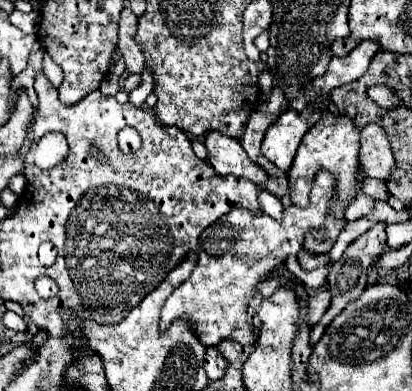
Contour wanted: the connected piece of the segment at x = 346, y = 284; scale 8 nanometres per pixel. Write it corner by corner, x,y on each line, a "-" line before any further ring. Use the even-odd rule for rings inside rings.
375,224
371,230
367,230
363,236
359,236
347,250
345,250
345,254
341,256
341,260
337,260
333,266
331,266
331,272
329,272
329,278
327,278
327,290
331,292
331,306
329,306
329,310
325,312
325,316
319,320
319,324
313,328
313,332
311,332
311,340
309,340
309,344
313,346
319,338
321,338
321,334
323,334
323,330
327,328
327,324
351,302
351,300
355,300
357,296
361,296
361,292
365,290
365,286
367,286
367,274
369,274
369,266
373,264
373,260
383,252
383,248
385,248
385,228
383,228
383,224

